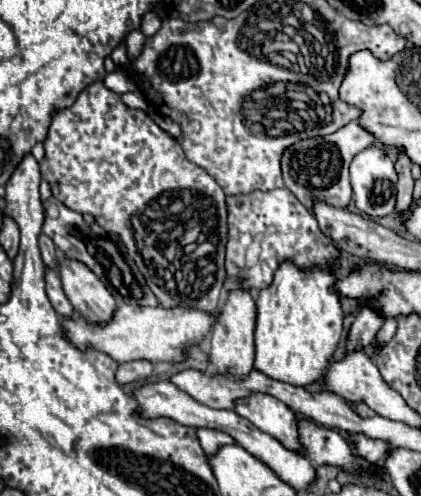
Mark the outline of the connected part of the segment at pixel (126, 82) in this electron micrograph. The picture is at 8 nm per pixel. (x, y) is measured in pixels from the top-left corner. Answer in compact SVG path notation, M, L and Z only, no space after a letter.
M114 70L112 74L108 74L108 76L104 78L104 84L106 84L110 90L114 90L116 94L124 94L124 92L136 90L134 82L128 78L128 74L126 74L124 70Z

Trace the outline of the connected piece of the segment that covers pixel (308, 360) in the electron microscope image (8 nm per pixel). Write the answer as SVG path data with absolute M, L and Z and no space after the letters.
M290 260L276 268L272 284L262 288L256 300L256 370L294 386L306 386L320 378L320 370L324 370L324 362L336 352L344 330L344 312L334 284L336 274L332 268L312 266L302 270Z

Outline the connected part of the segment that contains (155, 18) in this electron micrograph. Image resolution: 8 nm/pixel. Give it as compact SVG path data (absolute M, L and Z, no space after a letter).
M152 8L150 12L146 12L146 14L142 16L140 30L142 30L146 36L152 36L152 34L156 34L156 30L160 30L160 16L158 16L156 8Z

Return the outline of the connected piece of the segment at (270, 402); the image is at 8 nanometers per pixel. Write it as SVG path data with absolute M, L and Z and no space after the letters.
M252 392L250 396L238 398L234 402L234 412L244 416L246 420L250 420L258 430L274 436L282 446L288 446L290 450L304 454L304 450L300 450L300 442L296 442L296 422L292 422L292 418L296 418L296 414L278 398L274 398L270 394L262 394L262 392Z

